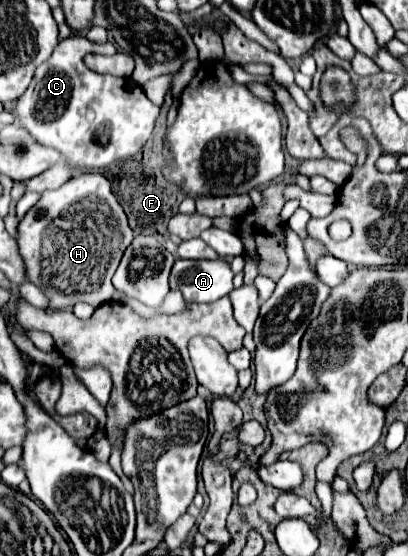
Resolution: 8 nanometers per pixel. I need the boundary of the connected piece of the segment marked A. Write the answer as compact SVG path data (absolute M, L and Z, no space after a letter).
M176 260L170 290L180 290L186 302L216 302L232 292L232 270L224 260Z

